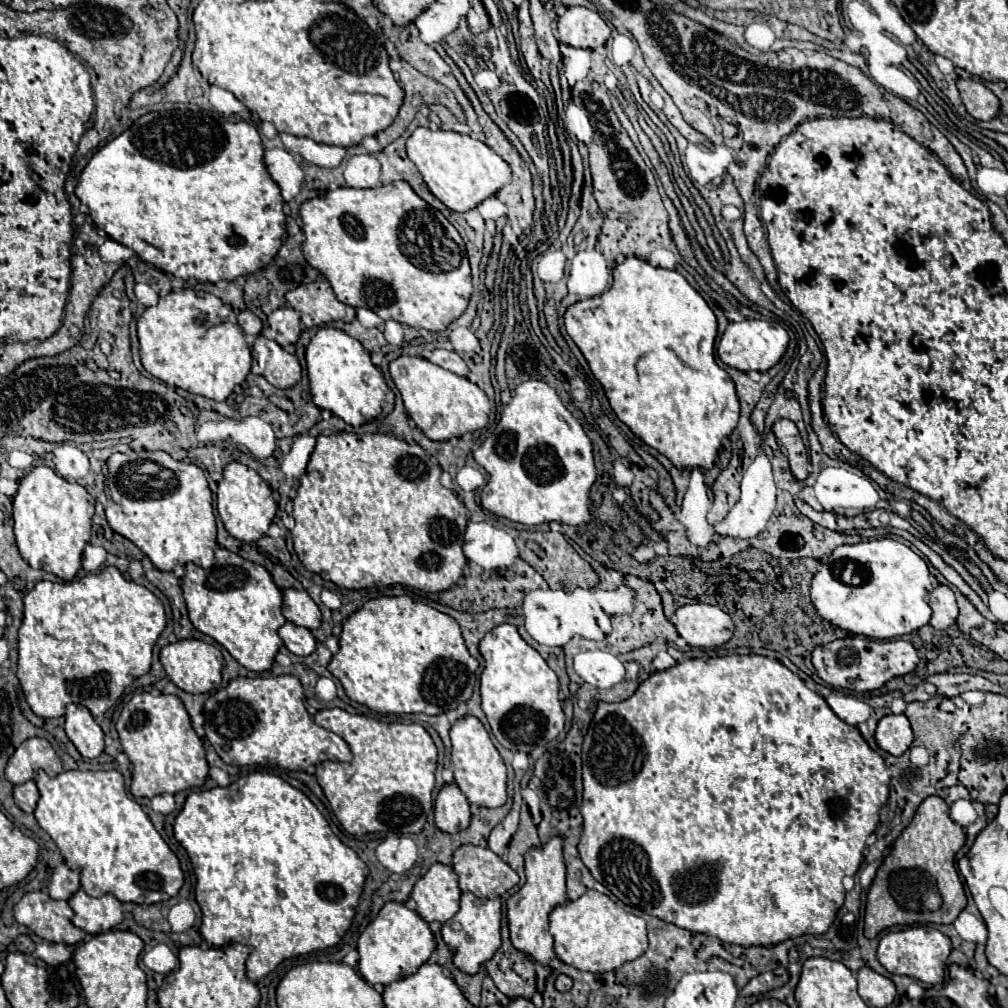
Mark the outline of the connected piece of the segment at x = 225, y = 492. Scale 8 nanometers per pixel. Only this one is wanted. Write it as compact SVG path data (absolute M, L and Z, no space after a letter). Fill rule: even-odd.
M230 462L224 468L224 478L218 482L218 492L216 492L216 510L230 536L242 542L260 540L262 536L268 534L268 526L276 516L276 508L278 506L272 488L262 480L258 472L240 462Z

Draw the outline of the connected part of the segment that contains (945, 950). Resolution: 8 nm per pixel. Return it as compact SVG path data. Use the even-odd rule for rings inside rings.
M912 926L882 936L878 946L878 960L890 974L902 974L926 984L942 984L946 960L952 952L952 942L946 934L932 926Z

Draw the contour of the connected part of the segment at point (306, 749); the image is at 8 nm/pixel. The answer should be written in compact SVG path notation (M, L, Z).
M280 674L270 678L234 678L228 682L226 688L216 690L206 702L204 702L204 730L206 740L214 746L216 754L226 762L234 766L276 766L284 770L306 770L308 766L320 764L324 760L340 760L350 762L352 752L348 744L336 736L334 732L320 728L310 718L306 706L304 706L304 690L296 676L292 674Z

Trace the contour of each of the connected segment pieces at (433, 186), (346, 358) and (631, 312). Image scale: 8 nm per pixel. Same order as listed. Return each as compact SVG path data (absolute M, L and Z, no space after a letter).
M416 128L406 142L406 152L422 174L428 190L454 212L476 208L484 198L494 196L504 184L508 184L512 176L510 166L492 148L458 132Z
M320 328L306 346L306 368L310 394L320 410L328 410L346 424L358 428L364 422L384 418L394 408L394 394L372 364L364 346L338 328Z
M630 256L626 258L622 264L618 264L614 268L614 284L610 286L610 290L606 290L600 296L576 302L572 306L568 306L566 310L566 332L570 334L570 338L574 340L574 344L580 348L580 352L584 354L594 378L602 384L612 410L616 412L616 416L650 448L658 450L662 456L666 456L678 470L694 470L694 468L702 468L702 470L710 470L718 458L718 450L722 448L722 440L728 438L732 434L732 430L738 424L738 412L740 412L740 402L736 396L736 388L732 378L728 376L728 372L724 368L720 368L716 364L714 358L714 340L716 340L716 316L710 310L710 306L706 304L706 300L684 280L684 276L680 276L676 270L664 270L664 268L656 268L650 266L648 262Z

